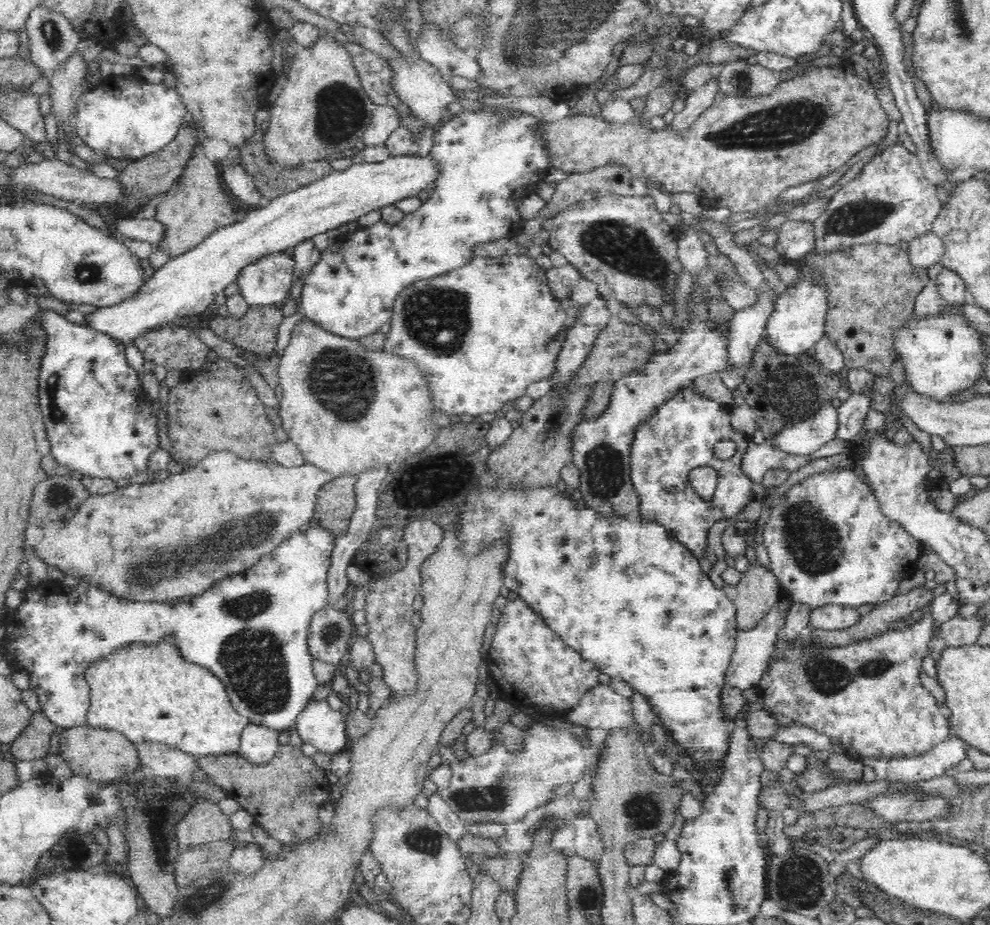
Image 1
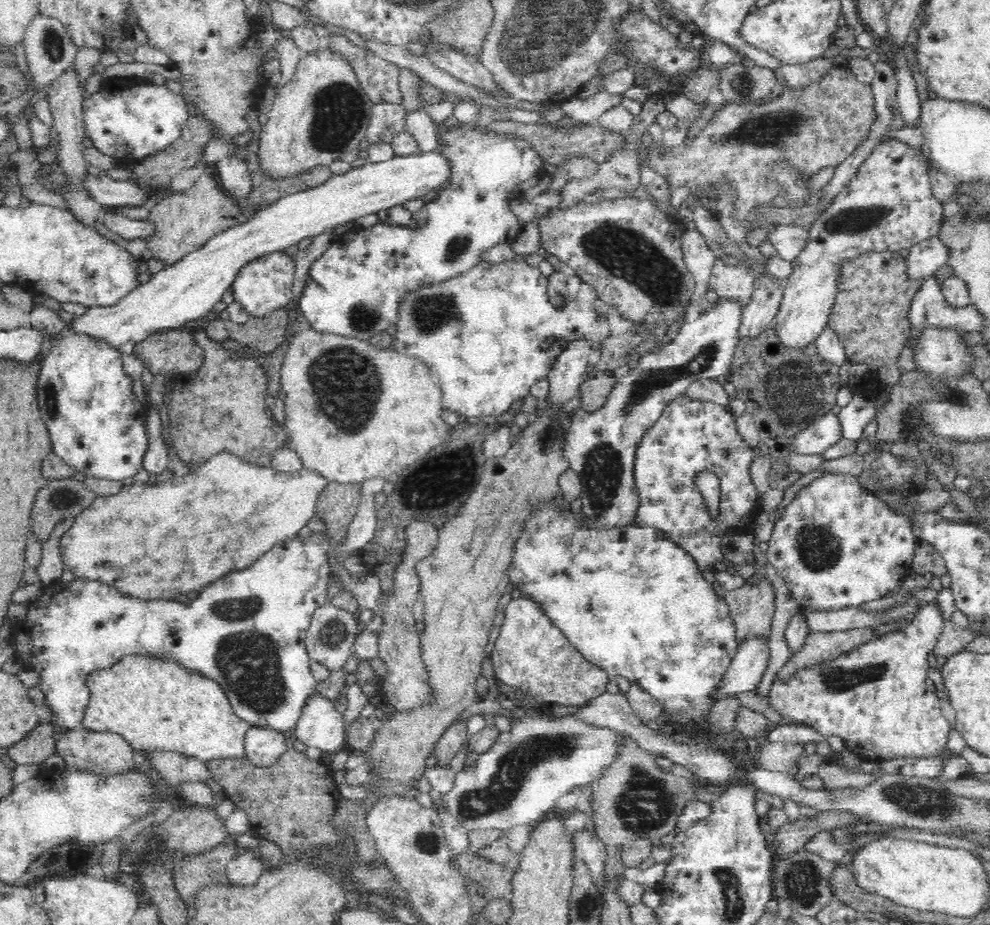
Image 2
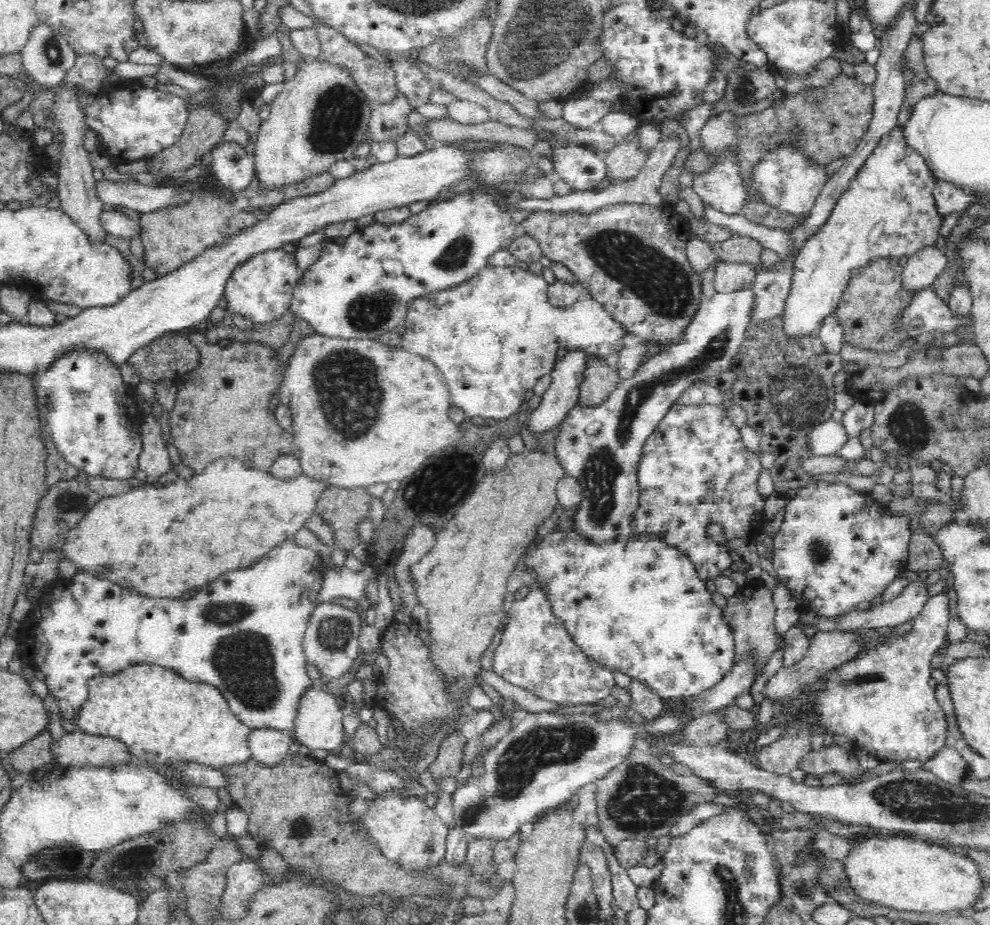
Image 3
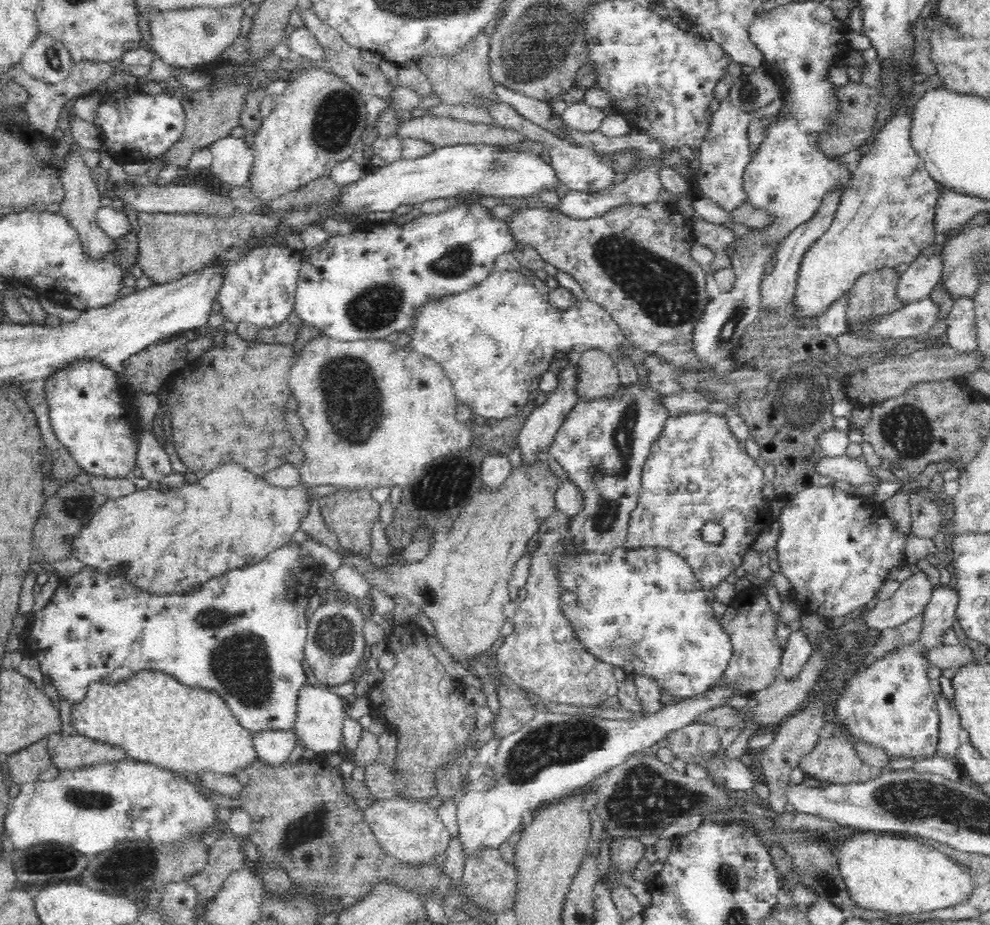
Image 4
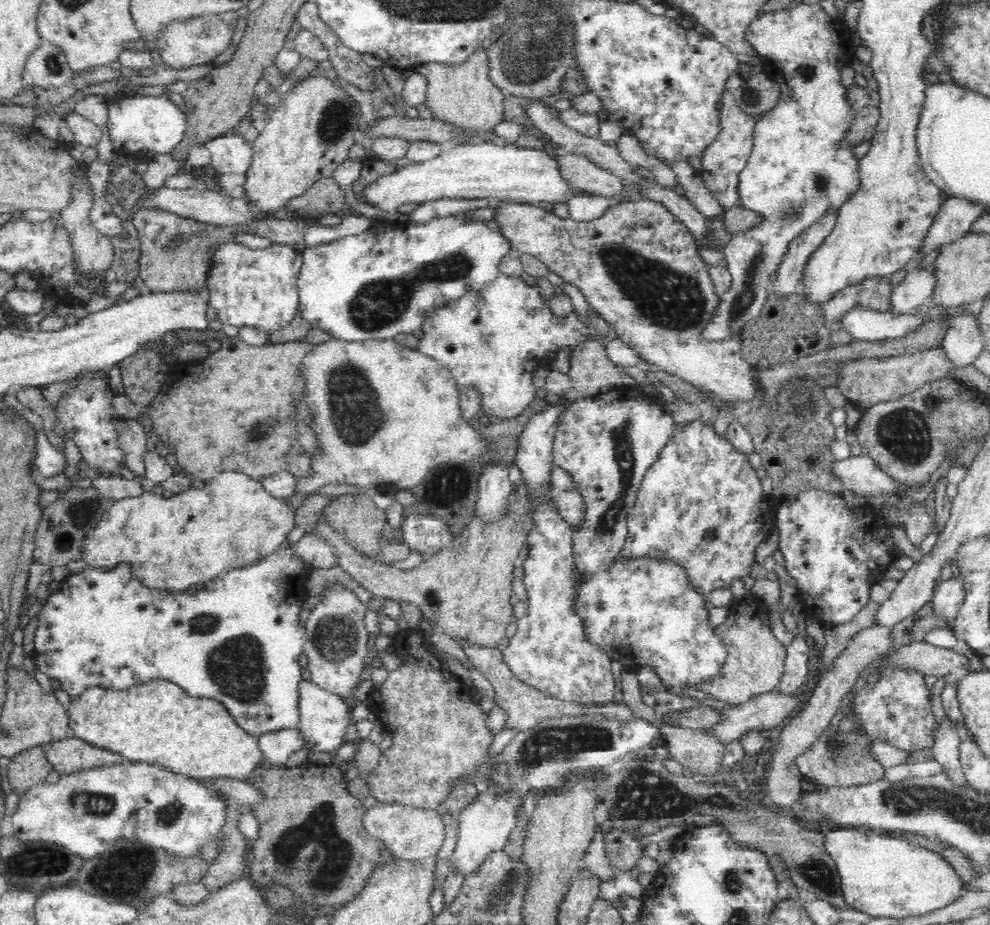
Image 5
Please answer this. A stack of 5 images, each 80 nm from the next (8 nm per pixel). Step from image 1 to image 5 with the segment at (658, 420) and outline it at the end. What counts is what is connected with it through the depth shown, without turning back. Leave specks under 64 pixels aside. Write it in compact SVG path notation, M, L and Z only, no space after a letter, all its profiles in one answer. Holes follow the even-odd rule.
M696 420L687 423L675 422L671 437L659 450L657 457L645 472L634 508L628 512L627 541L621 550L626 559L636 555L670 557L682 563L696 591L707 596L717 588L730 587L734 578L748 576L755 550L769 532L763 532L763 508L766 505L762 481L752 468L748 456L734 448L724 434L718 434L713 424ZM714 530L714 538L706 539L706 532Z

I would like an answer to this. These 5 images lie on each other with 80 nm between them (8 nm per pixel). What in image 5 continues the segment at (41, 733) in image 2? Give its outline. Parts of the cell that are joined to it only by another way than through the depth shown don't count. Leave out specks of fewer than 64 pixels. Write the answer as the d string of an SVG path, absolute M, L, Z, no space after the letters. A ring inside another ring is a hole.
M34 746L10 759L7 766L8 780L18 795L24 794L29 786L46 781L53 770L45 750L45 746Z

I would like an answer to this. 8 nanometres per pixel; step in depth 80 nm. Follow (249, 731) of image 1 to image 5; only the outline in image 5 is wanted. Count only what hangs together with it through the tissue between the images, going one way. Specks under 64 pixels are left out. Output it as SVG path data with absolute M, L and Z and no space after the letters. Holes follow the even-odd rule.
M297 728L278 729L258 737L262 758L272 765L284 766L293 754L306 747L304 737Z

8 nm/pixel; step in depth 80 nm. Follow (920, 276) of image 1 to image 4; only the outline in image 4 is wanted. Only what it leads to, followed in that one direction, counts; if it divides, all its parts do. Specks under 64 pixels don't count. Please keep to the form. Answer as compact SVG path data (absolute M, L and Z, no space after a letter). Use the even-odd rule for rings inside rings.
M881 267L880 270L872 270L862 274L854 282L852 288L845 293L847 298L845 317L847 331L858 338L868 340L886 340L880 333L871 331L872 322L876 318L887 317L888 314L895 313L896 310L904 308L904 301L898 297L898 286L901 280L900 272L895 267Z

